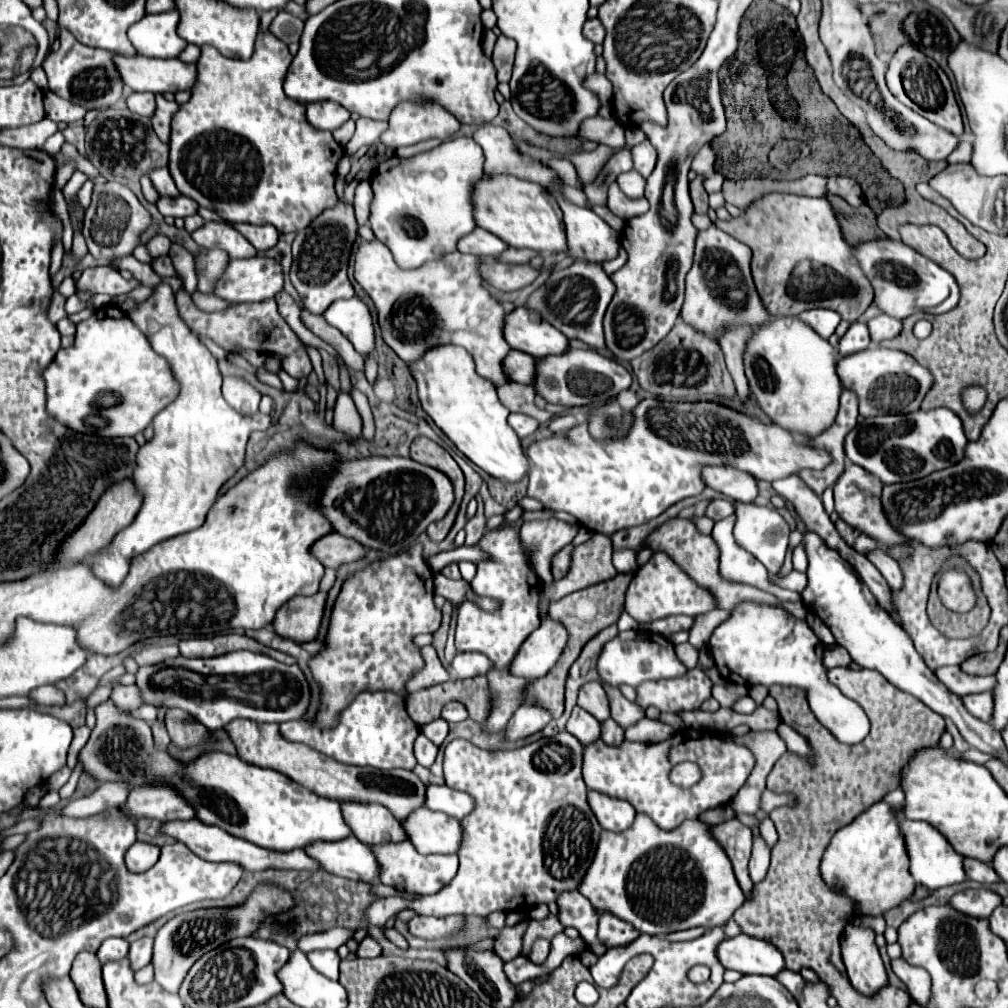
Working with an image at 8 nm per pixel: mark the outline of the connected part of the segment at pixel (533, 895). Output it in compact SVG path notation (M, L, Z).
M560 732L552 738L542 738L522 748L500 750L500 752L480 750L468 740L452 740L444 752L444 780L450 788L466 792L474 798L474 810L460 820L464 832L458 848L460 870L456 878L438 894L422 896L420 900L414 902L404 898L376 900L366 910L370 926L382 928L388 922L388 918L406 908L430 916L452 916L452 914L488 916L490 912L498 910L528 914L526 910L532 910L536 904L554 902L560 892L576 890L582 880L582 874L586 872L586 866L590 866L590 860L594 858L598 836L602 830L586 802L586 784L582 780L580 770L582 770L582 744L568 732Z

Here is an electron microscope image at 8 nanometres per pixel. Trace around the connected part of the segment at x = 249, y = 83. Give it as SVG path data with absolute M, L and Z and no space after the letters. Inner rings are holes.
M260 32L256 36L250 60L226 58L216 48L202 46L196 62L196 82L190 90L192 96L172 116L168 164L170 174L184 196L214 210L228 222L246 222L256 226L272 224L280 234L298 232L326 208L336 206L336 166L344 156L344 148L336 144L332 132L310 126L306 120L306 104L290 100L284 94L282 84L290 62L292 54L288 52L288 46L270 32Z

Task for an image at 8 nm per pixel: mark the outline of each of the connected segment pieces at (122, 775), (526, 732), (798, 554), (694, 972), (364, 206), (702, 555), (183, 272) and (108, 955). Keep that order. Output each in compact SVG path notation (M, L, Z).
M110 698L102 704L96 706L96 726L92 728L90 740L86 746L80 750L78 760L82 764L82 770L92 776L98 782L126 782L130 788L142 786L142 784L168 784L172 786L196 812L196 818L202 820L204 824L212 824L218 828L224 828L228 834L244 838L248 842L254 842L256 846L278 850L278 852L288 852L294 848L304 848L306 844L314 840L342 840L350 836L348 824L342 820L340 804L336 800L322 798L302 786L298 786L294 780L286 778L284 774L270 770L270 768L260 768L254 764L244 762L238 756L226 754L226 752L206 752L198 756L196 760L184 764L168 754L168 750L160 750L154 742L152 728L148 722L140 718L132 718L130 712L120 710Z
M522 704L522 708L518 708L506 724L506 730L504 730L506 740L516 742L516 740L528 738L540 732L548 722L550 722L550 714L544 708Z
M796 546L796 550L792 552L792 564L794 564L794 570L798 572L806 572L806 554L804 554L804 548L802 546Z
M696 965L690 969L688 978L694 983L702 983L709 978L709 969L703 965Z
M370 180L359 183L354 195L354 211L359 227L368 223L372 198L373 192L370 186Z
M672 518L668 522L664 522L662 526L658 526L656 530L652 530L646 540L644 546L650 548L652 552L666 552L700 588L708 590L714 596L714 604L718 610L732 610L738 602L742 600L750 600L750 602L760 602L760 604L772 604L778 606L776 596L766 594L754 586L746 586L746 584L728 584L726 580L722 580L718 576L719 556L718 544L714 542L712 536L700 536L700 532L694 528L694 524L686 518Z
M172 244L170 248L170 258L174 262L174 268L178 270L178 274L184 280L184 288L188 294L192 294L198 286L198 278L196 278L196 270L194 270L194 256L182 246L182 244Z
M108 938L102 942L98 950L98 958L102 964L112 960L122 960L128 954L128 942L124 938Z

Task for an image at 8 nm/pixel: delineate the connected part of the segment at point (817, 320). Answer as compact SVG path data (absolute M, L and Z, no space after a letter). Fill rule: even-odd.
M806 310L798 318L804 320L804 324L808 324L814 332L818 332L826 340L834 334L836 326L840 324L840 316L834 310Z

